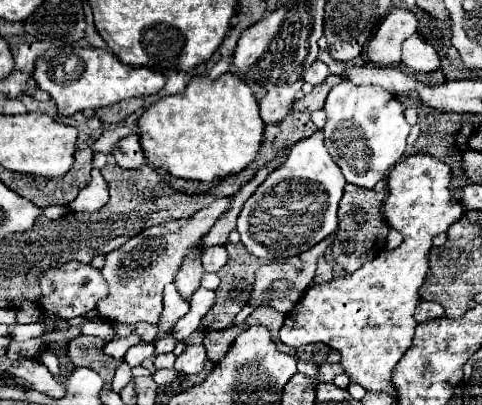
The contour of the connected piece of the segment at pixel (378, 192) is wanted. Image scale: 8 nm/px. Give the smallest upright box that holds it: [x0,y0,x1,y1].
[331,185,389,273]

